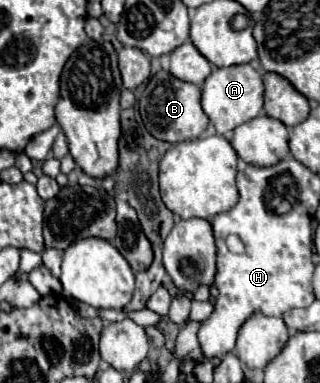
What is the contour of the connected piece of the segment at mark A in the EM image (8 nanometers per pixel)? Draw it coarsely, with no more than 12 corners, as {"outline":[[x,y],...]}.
{"outline":[[250,65],[214,67],[202,109],[220,135],[264,103]]}

